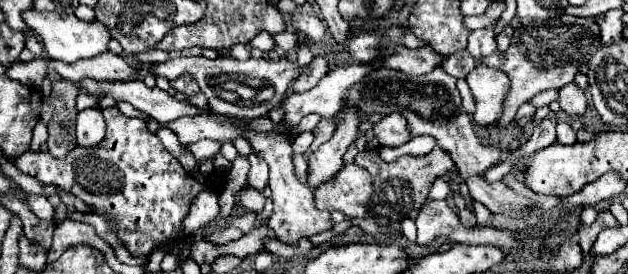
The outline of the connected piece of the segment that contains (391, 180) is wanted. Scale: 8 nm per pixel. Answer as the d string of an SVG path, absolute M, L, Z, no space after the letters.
M436 146L430 154L426 156L401 156L398 160L394 160L392 164L384 162L378 154L374 152L358 152L354 164L366 168L372 174L372 182L374 182L374 194L372 194L372 214L380 214L380 216L388 216L392 220L404 220L404 218L416 218L420 204L424 202L424 198L430 192L430 186L436 178L446 176L452 168L454 168L454 160L450 158L450 154L446 150L442 150L440 146Z

